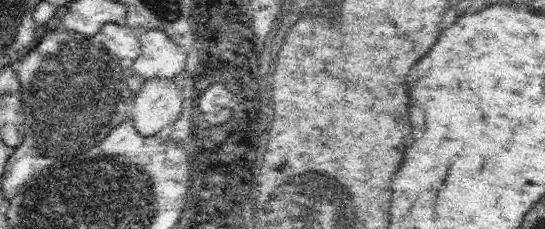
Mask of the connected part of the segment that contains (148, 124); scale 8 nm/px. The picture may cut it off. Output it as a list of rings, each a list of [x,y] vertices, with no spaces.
[[[165,77],[142,80],[130,116],[140,135],[150,137],[160,133],[167,125],[176,127],[174,121],[180,117],[182,97],[172,81]]]

